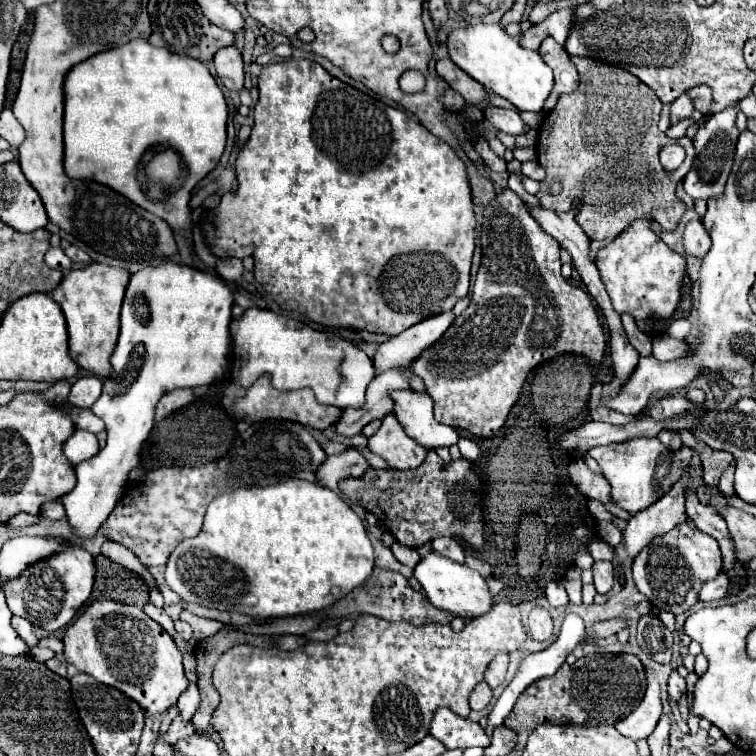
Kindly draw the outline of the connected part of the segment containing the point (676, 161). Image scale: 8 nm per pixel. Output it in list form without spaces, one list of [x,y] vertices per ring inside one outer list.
[[[670,144],[670,146],[664,146],[660,150],[660,162],[667,171],[673,172],[684,162],[685,151],[682,150],[682,146],[678,144]]]

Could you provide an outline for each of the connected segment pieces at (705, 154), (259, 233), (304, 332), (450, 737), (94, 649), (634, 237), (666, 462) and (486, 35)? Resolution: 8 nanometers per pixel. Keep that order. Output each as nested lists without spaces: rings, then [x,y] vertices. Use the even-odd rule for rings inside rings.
[[[736,102],[734,106],[708,116],[708,120],[698,128],[694,138],[696,158],[694,158],[692,170],[682,180],[684,190],[692,200],[710,200],[710,198],[720,198],[724,194],[724,186],[734,164],[734,150],[738,140],[738,130],[736,130],[738,112],[740,112],[740,104]]]
[[[290,58],[286,62],[264,66],[258,76],[258,92],[260,100],[254,108],[254,128],[250,140],[244,144],[236,158],[238,188],[236,194],[222,196],[222,202],[214,210],[216,220],[214,236],[210,236],[210,250],[218,258],[254,256],[254,278],[284,310],[296,310],[306,314],[308,308],[312,308],[312,312],[324,312],[324,316],[328,316],[328,308],[324,308],[328,300],[348,300],[348,328],[396,336],[430,316],[450,312],[454,304],[468,294],[476,228],[472,188],[466,174],[466,166],[458,158],[458,154],[444,140],[432,136],[432,132],[428,132],[414,118],[406,116],[402,110],[376,102],[372,96],[362,94],[360,90],[340,82],[338,78],[328,74],[318,62],[308,58]],[[368,276],[376,276],[376,292],[372,292],[372,300],[368,300],[368,296],[360,292],[364,284],[356,284],[356,280],[368,280]]]
[[[246,310],[238,320],[232,320],[230,336],[234,352],[232,380],[244,388],[250,388],[262,374],[270,374],[276,390],[312,388],[316,402],[346,410],[364,406],[366,388],[376,376],[374,362],[356,344],[272,310]]]
[[[438,708],[434,712],[430,722],[430,734],[436,740],[440,740],[446,746],[446,750],[470,748],[470,746],[486,748],[490,744],[484,728],[480,728],[478,722],[460,718],[450,708]]]
[[[98,600],[66,628],[62,642],[68,664],[76,666],[78,672],[94,676],[102,684],[122,690],[132,700],[140,702],[146,716],[166,712],[188,688],[188,680],[182,672],[182,654],[174,640],[160,624],[146,616],[142,608]]]
[[[652,218],[632,220],[610,244],[606,244],[598,252],[596,266],[600,270],[614,310],[618,314],[632,314],[640,324],[640,330],[650,328],[642,326],[648,320],[668,320],[674,314],[680,302],[680,286],[686,272],[686,258],[670,250],[660,240],[660,236],[652,230]]]
[[[634,438],[622,444],[590,448],[588,456],[592,456],[602,466],[602,474],[612,486],[612,502],[634,516],[636,512],[646,510],[648,506],[658,502],[672,488],[672,484],[678,482],[682,466],[688,466],[690,462],[690,452],[692,450],[686,446],[682,446],[680,452],[672,452],[670,448],[660,444],[658,438]]]
[[[476,24],[452,30],[448,36],[448,54],[458,68],[462,68],[490,92],[512,102],[518,110],[540,112],[544,100],[554,88],[552,70],[540,58],[540,54],[522,48],[520,42],[508,36],[500,24]]]

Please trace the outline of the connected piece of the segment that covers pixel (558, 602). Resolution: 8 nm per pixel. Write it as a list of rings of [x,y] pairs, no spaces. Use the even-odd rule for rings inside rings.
[[[548,582],[548,586],[546,586],[546,598],[548,598],[550,606],[554,606],[554,608],[568,604],[568,594],[566,594],[562,582]]]

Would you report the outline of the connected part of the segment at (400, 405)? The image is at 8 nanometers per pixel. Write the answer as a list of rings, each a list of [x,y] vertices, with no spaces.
[[[392,392],[394,414],[404,426],[404,432],[428,450],[452,446],[458,442],[458,432],[434,420],[432,398],[418,392]]]

